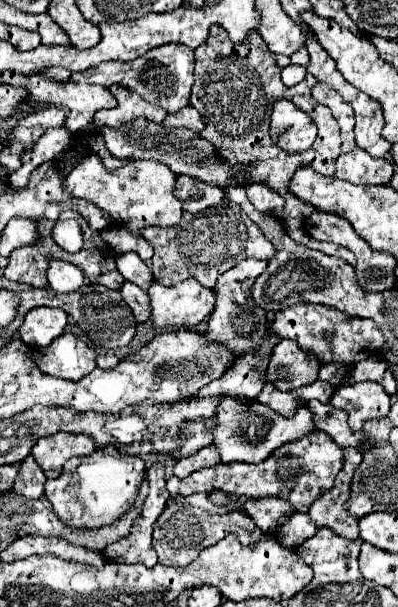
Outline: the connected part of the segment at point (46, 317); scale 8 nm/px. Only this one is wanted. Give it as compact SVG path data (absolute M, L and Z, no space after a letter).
M37 307L25 315L19 335L31 347L47 347L65 331L65 325L67 315L61 309Z

